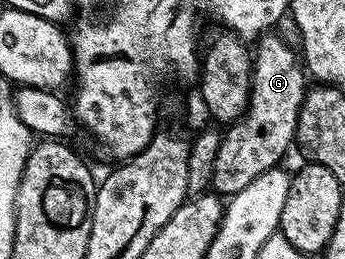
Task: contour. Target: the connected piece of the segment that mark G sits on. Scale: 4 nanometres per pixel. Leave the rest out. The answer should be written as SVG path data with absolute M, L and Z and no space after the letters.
M271 35L260 36L257 41L259 46L253 49L251 98L247 101L247 111L228 128L231 129L228 133L222 134L219 142L219 150L217 151L217 159L213 163L213 175L210 183L210 188L219 195L224 195L223 193L234 195L237 191L249 187L249 183L253 183L253 179L257 179L257 175L276 168L282 162L279 160L286 155L287 148L290 145L292 148L295 141L295 128L299 122L299 108L303 106L305 92L305 84L303 85L305 69L296 50L294 53L279 37L267 36Z

